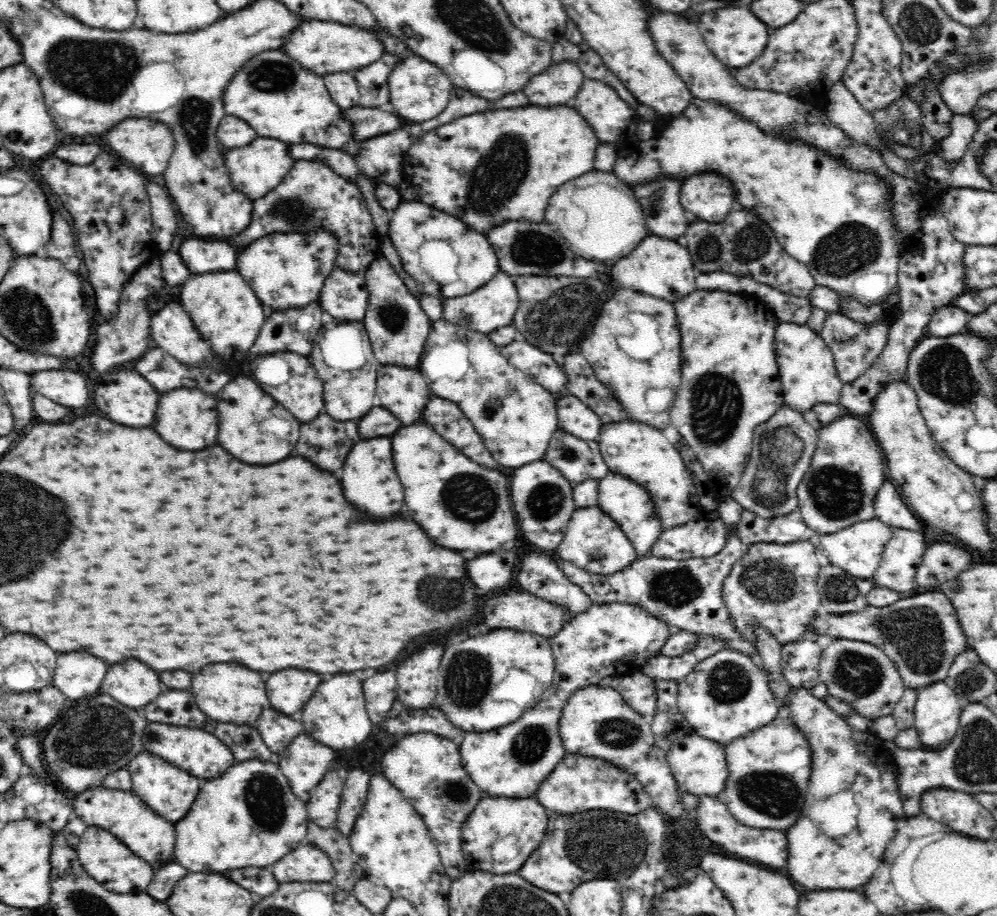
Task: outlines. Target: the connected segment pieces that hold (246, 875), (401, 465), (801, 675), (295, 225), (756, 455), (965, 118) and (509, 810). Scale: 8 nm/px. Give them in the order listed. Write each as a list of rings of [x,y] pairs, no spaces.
[[[240,868],[232,870],[229,878],[232,878],[236,884],[240,884],[242,888],[248,888],[252,894],[256,894],[255,898],[270,896],[279,885],[274,878],[270,868]]]
[[[426,424],[400,428],[392,436],[398,476],[406,492],[408,518],[418,522],[430,540],[448,550],[492,552],[518,538],[518,521],[511,501],[509,472],[480,466]]]
[[[801,640],[782,646],[780,668],[782,669],[782,673],[784,673],[784,677],[786,677],[786,681],[790,683],[790,686],[794,689],[800,687],[811,689],[820,683],[817,666],[820,664],[821,654],[822,649],[820,649],[820,646],[816,642],[810,640]]]
[[[321,158],[298,160],[295,161],[292,170],[289,170],[284,177],[282,184],[276,186],[274,190],[270,190],[262,198],[253,201],[250,224],[240,234],[234,234],[227,241],[239,250],[267,234],[298,233],[302,235],[318,229],[326,229],[326,231],[334,233],[336,239],[338,239],[337,266],[346,271],[363,273],[372,262],[382,256],[381,234],[378,233],[378,229],[376,229],[376,225],[373,223],[372,215],[368,210],[367,202],[364,200],[358,185],[336,174]]]
[[[782,405],[770,420],[764,422],[754,430],[755,444],[750,452],[750,460],[746,462],[746,468],[742,472],[740,484],[734,488],[730,496],[738,502],[745,511],[752,512],[759,518],[774,518],[790,514],[799,508],[799,502],[796,502],[796,486],[792,492],[792,484],[796,482],[796,474],[792,474],[792,468],[799,458],[802,458],[802,468],[810,464],[810,452],[816,450],[819,439],[819,431],[814,429],[808,422],[805,422],[802,412],[792,410],[786,405]]]
[[[971,113],[955,114],[951,120],[950,134],[937,142],[937,153],[950,163],[959,161],[965,156],[978,125],[979,121]]]
[[[484,798],[468,814],[462,826],[462,850],[467,872],[483,870],[492,874],[516,873],[528,856],[540,846],[546,834],[548,814],[532,798]]]

